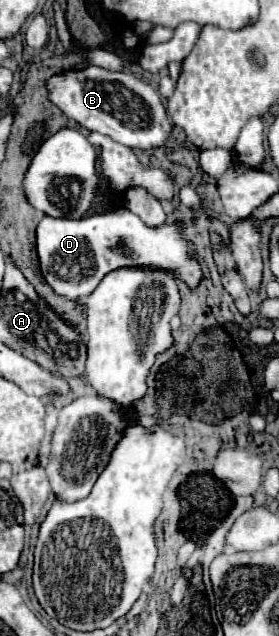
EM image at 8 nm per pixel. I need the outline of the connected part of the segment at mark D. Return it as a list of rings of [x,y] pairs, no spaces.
[[[118,208],[106,214],[92,214],[80,220],[46,216],[38,224],[36,250],[40,254],[40,270],[56,294],[70,300],[90,296],[102,278],[118,268],[148,268],[168,270],[176,280],[196,288],[202,280],[202,264],[184,236],[182,222],[166,222],[148,228],[128,208]]]

